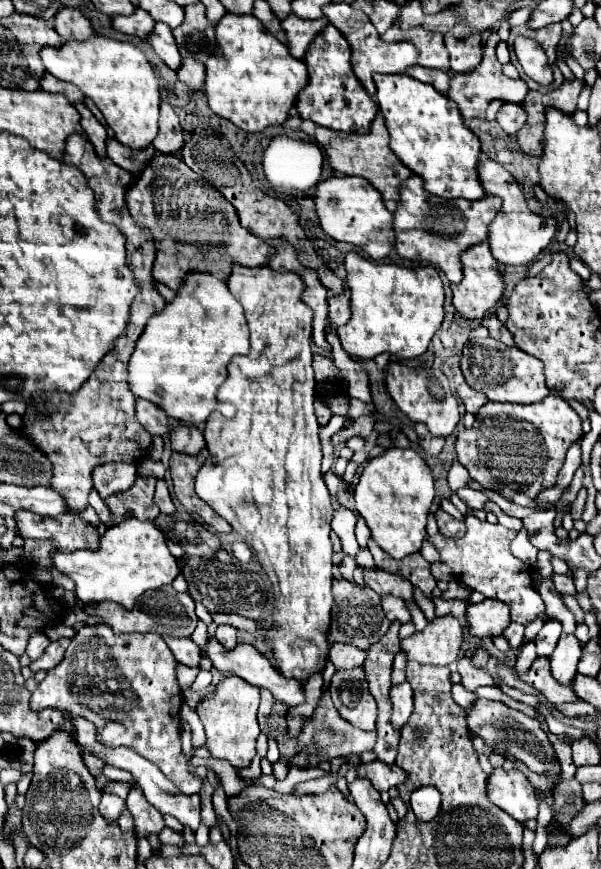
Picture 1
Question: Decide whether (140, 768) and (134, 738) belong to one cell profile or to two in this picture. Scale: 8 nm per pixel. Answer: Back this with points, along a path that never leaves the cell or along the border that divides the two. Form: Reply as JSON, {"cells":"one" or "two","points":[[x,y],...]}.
{"cells":"two","points":[[108,747],[127,746],[128,748],[133,748],[140,756],[147,758],[152,764],[159,767],[160,772],[166,778]]}

